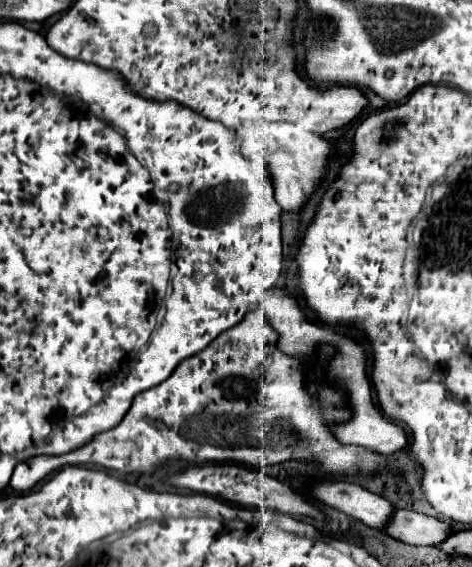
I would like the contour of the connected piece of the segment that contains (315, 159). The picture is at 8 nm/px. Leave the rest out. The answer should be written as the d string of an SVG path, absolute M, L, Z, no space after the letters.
M261 121L255 125L241 125L235 127L233 133L241 153L247 153L251 149L251 141L257 141L255 147L259 149L259 157L269 171L275 189L275 199L287 211L299 209L307 201L307 197L315 191L319 179L325 175L325 163L327 157L331 155L331 149L321 135L315 135L305 129L297 129L293 123L285 123L285 121L277 121L277 123Z

